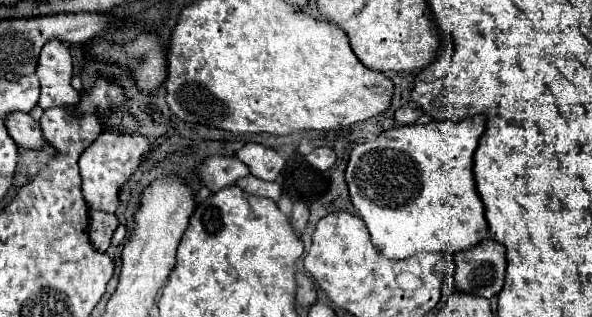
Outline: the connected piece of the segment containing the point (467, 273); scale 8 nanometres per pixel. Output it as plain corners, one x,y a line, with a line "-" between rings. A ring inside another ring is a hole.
485,239
473,249
455,255
455,289
491,299
503,287
505,279
505,247
493,239

